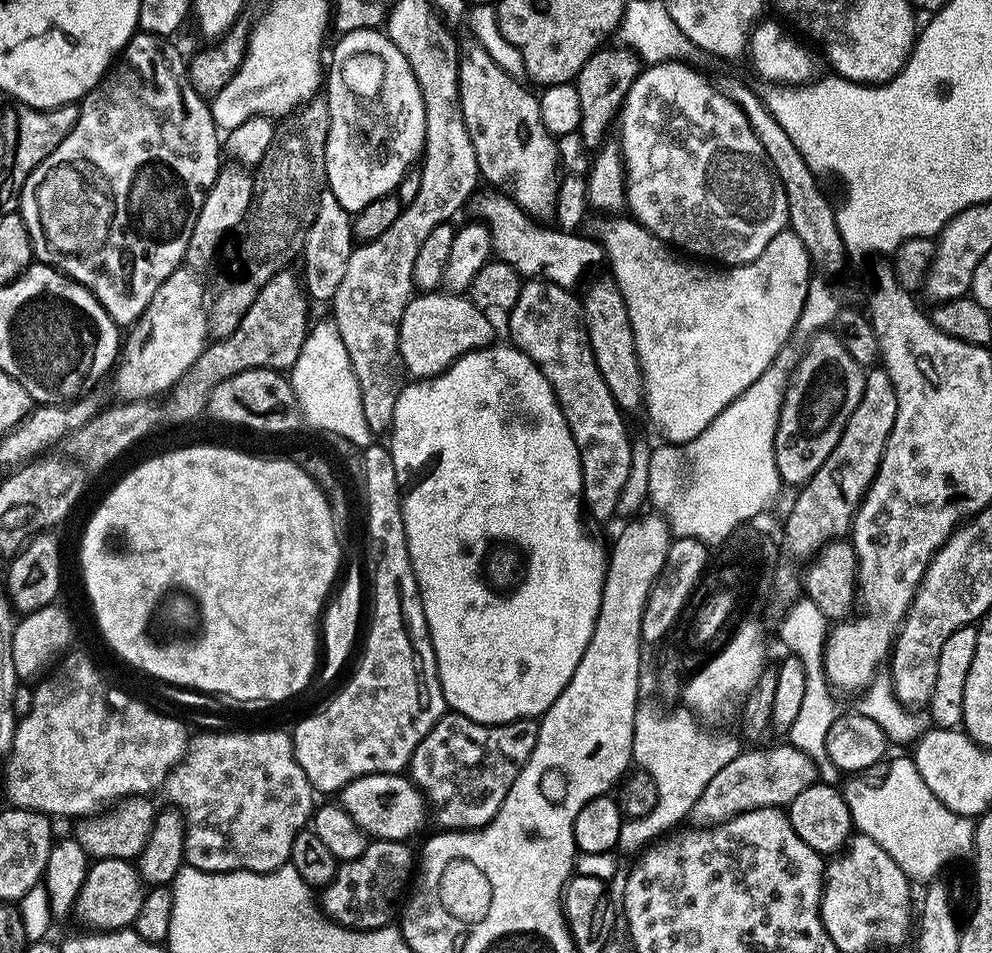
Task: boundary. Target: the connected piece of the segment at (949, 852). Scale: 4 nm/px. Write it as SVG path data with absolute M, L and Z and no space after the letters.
M911 755L890 761L888 773L877 788L855 784L852 778L846 780L842 793L852 815L853 829L878 842L878 846L898 862L909 881L931 882L941 875L940 870L955 856L971 853L976 829L973 817L954 814L944 806L926 786Z

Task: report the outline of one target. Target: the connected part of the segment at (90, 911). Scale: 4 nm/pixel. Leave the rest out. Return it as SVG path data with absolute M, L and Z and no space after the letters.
M118 858L92 860L74 905L74 916L85 924L85 929L97 932L117 932L120 928L132 928L134 918L138 918L138 909L142 907L145 891L133 861Z

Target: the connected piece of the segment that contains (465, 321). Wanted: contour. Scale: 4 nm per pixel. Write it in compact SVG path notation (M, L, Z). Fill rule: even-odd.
M447 290L434 292L420 292L413 295L400 323L400 357L404 360L407 375L412 378L427 378L444 372L459 356L473 352L476 348L485 347L493 343L492 324L489 313L472 303L464 294L453 294Z

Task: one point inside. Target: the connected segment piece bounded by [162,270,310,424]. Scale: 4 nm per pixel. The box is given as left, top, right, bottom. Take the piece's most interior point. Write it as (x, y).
(271, 335)

